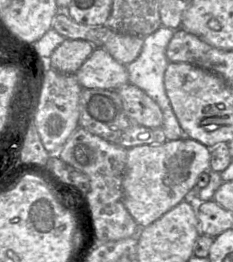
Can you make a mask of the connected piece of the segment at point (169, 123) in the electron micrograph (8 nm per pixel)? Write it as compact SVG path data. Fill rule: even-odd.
M162 25L152 34L145 36L139 56L133 62L126 65L129 83L144 90L160 106L163 113L162 127L167 140L177 140L185 137L164 86L164 74L170 62L166 56L166 49L174 32L175 30Z

